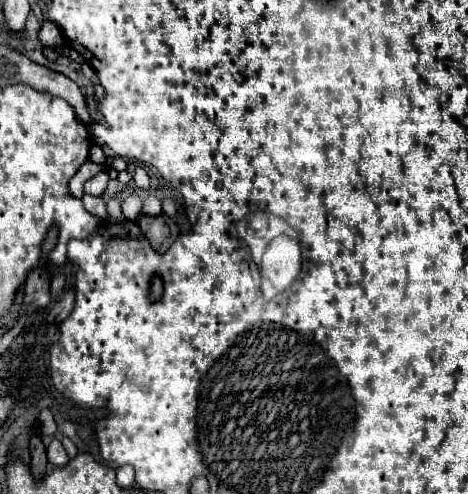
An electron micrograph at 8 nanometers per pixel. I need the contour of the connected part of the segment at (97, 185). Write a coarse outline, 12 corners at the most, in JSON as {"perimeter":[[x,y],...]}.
{"perimeter":[[100,171],[86,181],[84,191],[102,197],[106,191],[108,173]]}

